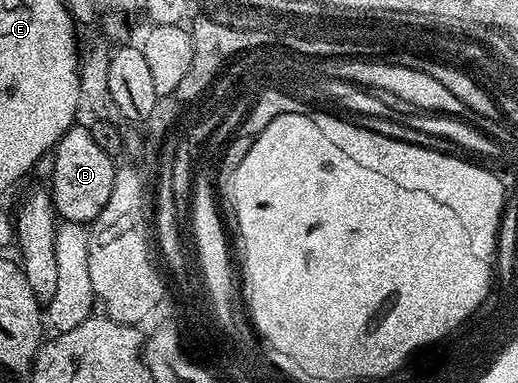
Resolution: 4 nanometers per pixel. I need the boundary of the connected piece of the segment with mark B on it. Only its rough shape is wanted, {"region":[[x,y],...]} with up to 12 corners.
{"region":[[90,127],[53,149],[49,195],[63,220],[90,225],[113,194],[116,161]]}

